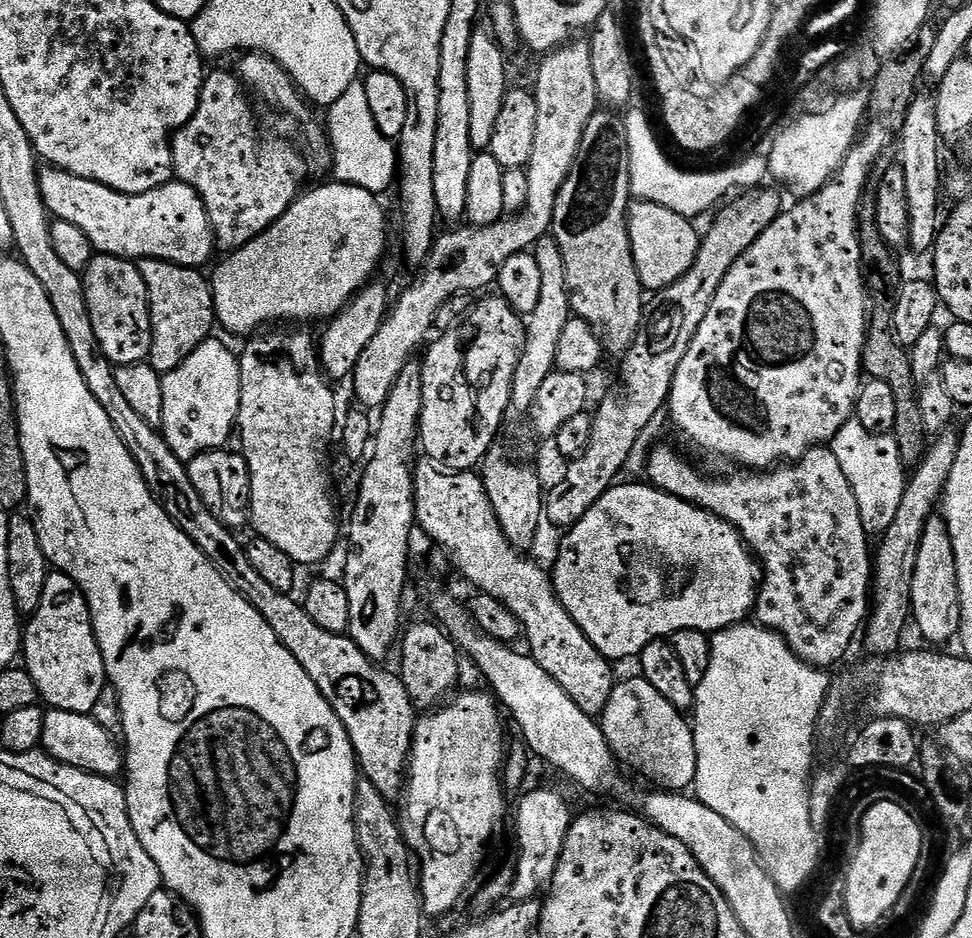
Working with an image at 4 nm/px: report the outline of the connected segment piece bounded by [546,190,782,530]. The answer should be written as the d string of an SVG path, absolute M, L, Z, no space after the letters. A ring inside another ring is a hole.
M764 190L749 191L741 195L744 196L741 200L725 203L715 213L716 221L709 226L708 233L703 233L691 270L647 301L640 333L619 361L624 400L620 396L608 396L601 402L600 409L595 409L591 446L584 455L577 456L567 465L564 480L547 489L547 523L549 520L560 530L567 530L579 522L586 510L590 510L590 506L594 506L594 502L598 502L598 498L602 498L602 494L617 483L616 475L627 469L630 450L634 450L634 442L638 442L638 436L646 430L650 418L665 411L674 374L682 358L686 358L686 350L690 350L690 342L694 342L694 334L698 334L698 326L702 326L706 310L710 310L710 302L714 302L718 286L722 286L726 274L730 274L730 266L734 266L734 262L738 262L738 258L742 258L742 254L746 254L756 239L780 217L782 205L779 194L760 191Z

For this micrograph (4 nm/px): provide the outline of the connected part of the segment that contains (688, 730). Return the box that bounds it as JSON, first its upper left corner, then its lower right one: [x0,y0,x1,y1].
[598,678,696,793]

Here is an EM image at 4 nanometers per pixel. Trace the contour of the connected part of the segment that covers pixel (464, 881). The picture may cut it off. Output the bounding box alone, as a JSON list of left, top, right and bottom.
[398,691,505,917]

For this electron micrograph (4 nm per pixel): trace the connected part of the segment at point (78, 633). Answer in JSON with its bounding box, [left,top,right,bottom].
[22,570,106,714]

